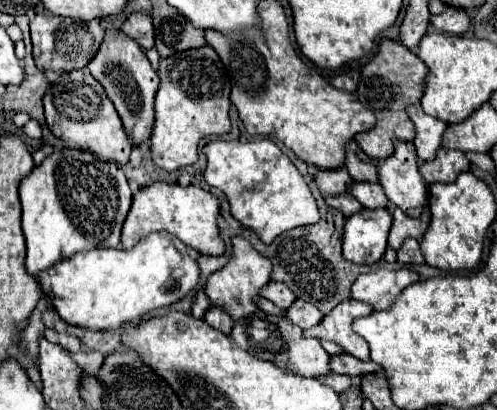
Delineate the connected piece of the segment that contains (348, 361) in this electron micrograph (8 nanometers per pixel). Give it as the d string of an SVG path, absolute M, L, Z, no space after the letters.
M342 353L342 355L336 355L332 357L330 361L330 367L334 373L340 373L340 375L356 375L356 377L362 377L362 375L368 375L368 373L380 373L382 367L376 365L374 361L360 361L348 353Z

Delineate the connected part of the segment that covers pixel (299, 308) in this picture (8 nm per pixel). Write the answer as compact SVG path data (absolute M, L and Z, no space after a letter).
M296 299L296 301L292 303L292 307L286 311L286 317L288 317L294 325L298 325L298 327L302 327L302 329L310 329L310 327L316 327L316 325L322 321L324 315L322 315L312 303L306 303L306 301Z

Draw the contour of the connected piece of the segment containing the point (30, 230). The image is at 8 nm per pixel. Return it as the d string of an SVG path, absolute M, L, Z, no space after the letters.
M56 149L42 165L22 179L20 183L20 201L22 201L22 231L26 237L26 271L32 277L38 277L40 271L52 267L70 255L90 249L118 249L122 225L132 205L132 193L124 171L112 161L100 161L94 155L80 149Z

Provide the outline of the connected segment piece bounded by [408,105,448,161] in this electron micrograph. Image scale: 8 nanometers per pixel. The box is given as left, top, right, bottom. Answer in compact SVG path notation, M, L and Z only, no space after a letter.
M410 105L408 115L416 125L416 137L414 137L414 147L416 153L422 161L432 161L442 145L442 135L446 131L446 123L442 123L436 117L430 117L422 111L420 105Z

